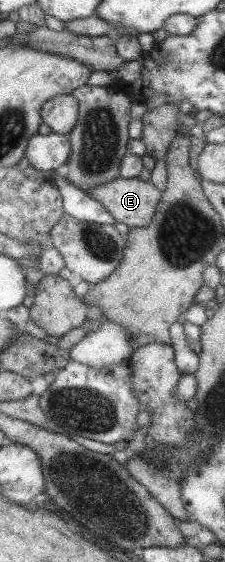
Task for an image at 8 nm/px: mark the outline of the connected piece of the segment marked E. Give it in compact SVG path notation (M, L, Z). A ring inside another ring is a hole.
M121 175L91 188L88 194L101 202L115 222L123 223L130 229L146 227L151 223L163 195L150 180Z

